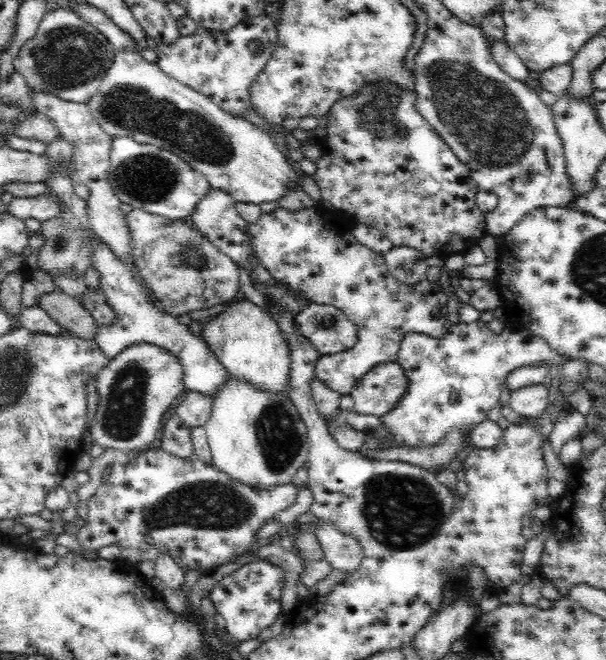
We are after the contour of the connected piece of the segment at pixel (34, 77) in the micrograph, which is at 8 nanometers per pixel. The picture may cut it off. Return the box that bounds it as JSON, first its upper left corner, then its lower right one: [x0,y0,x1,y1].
[13,6,115,103]

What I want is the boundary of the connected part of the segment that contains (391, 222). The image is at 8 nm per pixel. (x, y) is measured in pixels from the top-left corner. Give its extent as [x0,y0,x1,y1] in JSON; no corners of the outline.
[313,80,487,260]

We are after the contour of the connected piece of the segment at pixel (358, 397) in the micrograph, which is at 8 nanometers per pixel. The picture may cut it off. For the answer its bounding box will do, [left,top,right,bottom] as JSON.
[352,362,408,416]

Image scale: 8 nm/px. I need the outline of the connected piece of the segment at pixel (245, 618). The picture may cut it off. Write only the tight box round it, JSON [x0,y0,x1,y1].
[204,558,285,643]

